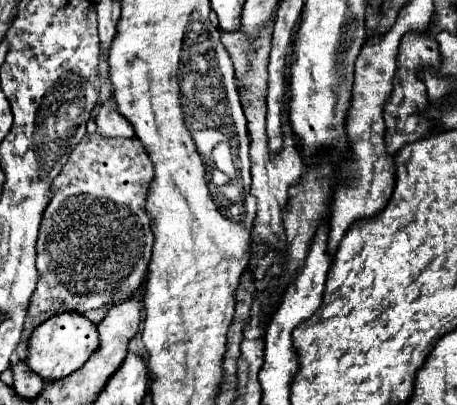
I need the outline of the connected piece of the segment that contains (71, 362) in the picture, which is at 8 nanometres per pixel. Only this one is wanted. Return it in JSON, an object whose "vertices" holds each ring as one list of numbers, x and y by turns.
{"vertices":[[60,313,40,323,32,331,28,339,26,365,44,381,58,381,82,369,84,363,90,359,90,355,96,351,96,347,98,347,98,329,96,325,90,323,90,319,78,313]]}

